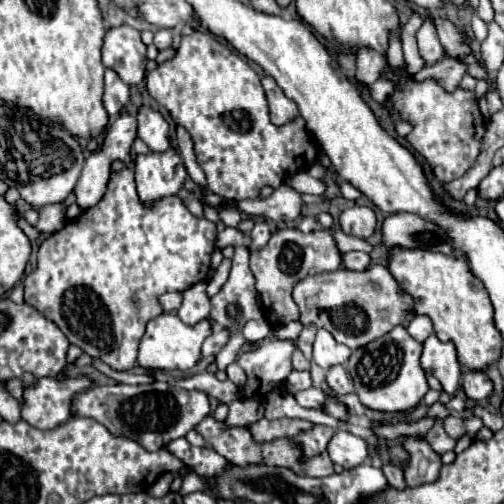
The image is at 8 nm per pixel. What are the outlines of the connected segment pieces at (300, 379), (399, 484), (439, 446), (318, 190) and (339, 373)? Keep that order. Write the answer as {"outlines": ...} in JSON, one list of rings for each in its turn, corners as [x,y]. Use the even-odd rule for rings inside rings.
{"outlines":[[[[304,370],[304,372],[292,372],[286,382],[284,382],[284,388],[288,394],[296,394],[300,390],[306,390],[312,386],[312,376],[310,376],[310,370]]],[[[384,466],[384,476],[388,480],[388,484],[396,490],[406,490],[406,480],[404,480],[404,472],[398,466]]],[[[436,420],[436,424],[428,430],[428,434],[426,434],[424,440],[426,440],[426,442],[430,444],[430,448],[432,448],[434,452],[438,452],[438,454],[444,454],[444,452],[448,452],[448,450],[454,450],[454,446],[456,446],[456,440],[450,438],[450,436],[444,432],[444,426],[442,426],[440,420]]],[[[298,172],[298,174],[290,176],[288,182],[290,182],[290,186],[294,190],[298,190],[302,194],[316,194],[316,196],[320,196],[324,192],[324,184],[320,180],[316,180],[316,178],[308,176],[306,172]]],[[[344,366],[330,368],[326,374],[326,382],[334,394],[352,394],[354,392],[354,384]]]]}

